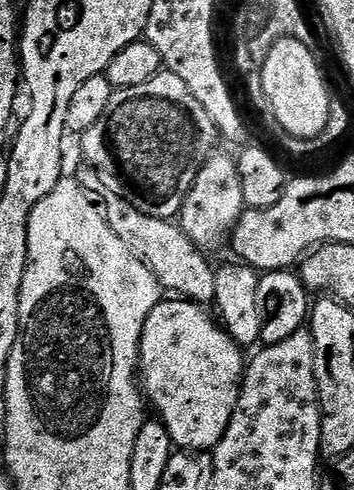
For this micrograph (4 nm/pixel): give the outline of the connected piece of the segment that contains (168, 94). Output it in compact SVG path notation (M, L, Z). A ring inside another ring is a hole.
M163 71L148 79L148 83L140 83L140 87L115 89L112 99L108 99L104 115L100 115L98 122L81 134L80 141L82 153L86 156L85 164L107 178L115 177L121 192L136 211L149 217L174 219L181 214L188 191L192 191L196 183L196 175L200 175L208 159L215 156L217 149L214 148L220 142L220 134L216 123L212 123L212 115L200 107L184 79Z

